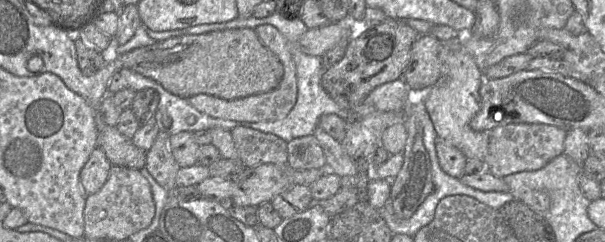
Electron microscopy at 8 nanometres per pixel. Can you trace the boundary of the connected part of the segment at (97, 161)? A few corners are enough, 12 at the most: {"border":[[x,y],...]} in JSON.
{"border":[[98,146],[80,172],[86,195],[108,179],[111,163]]}

